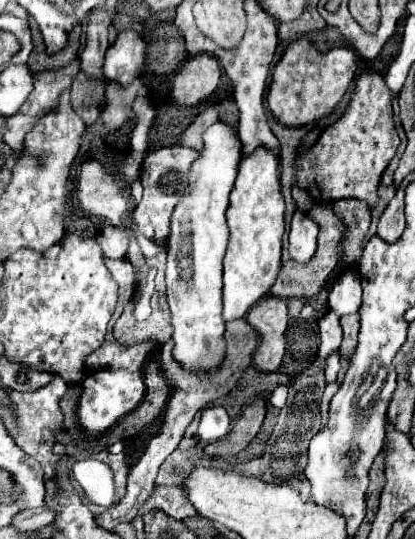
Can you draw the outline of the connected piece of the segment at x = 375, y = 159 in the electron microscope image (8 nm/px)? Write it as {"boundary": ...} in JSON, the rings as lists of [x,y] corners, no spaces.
{"boundary":[[[365,71],[355,81],[351,103],[341,119],[329,125],[317,143],[299,157],[297,179],[317,203],[331,203],[337,199],[363,199],[371,207],[377,203],[377,187],[389,161],[395,157],[399,147],[399,135],[393,123],[391,91],[387,89],[381,75]]]}

